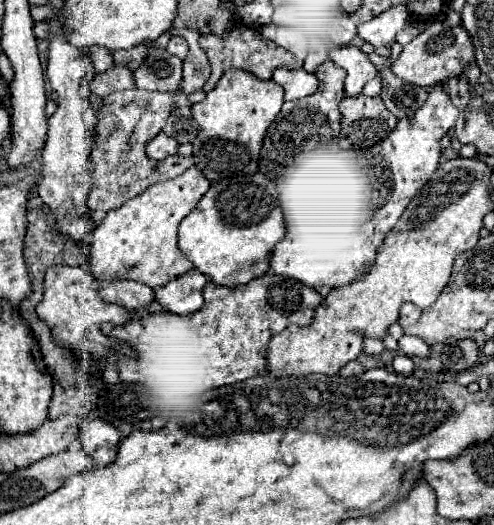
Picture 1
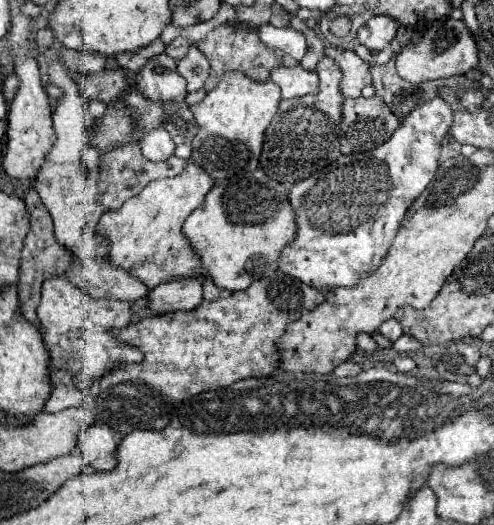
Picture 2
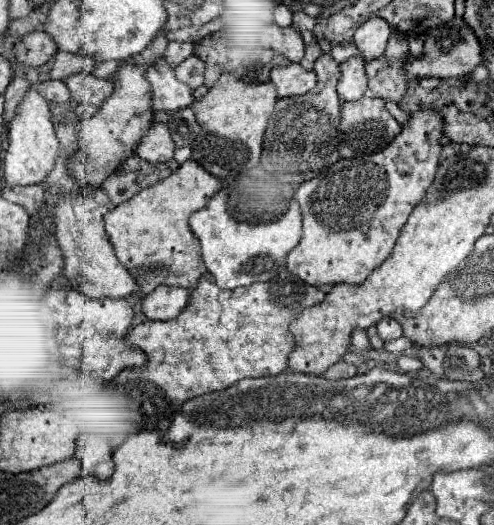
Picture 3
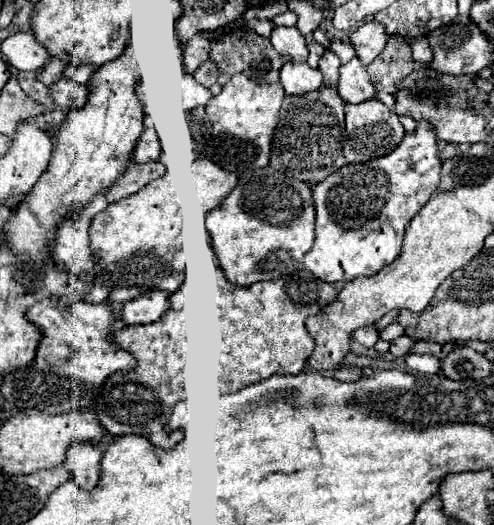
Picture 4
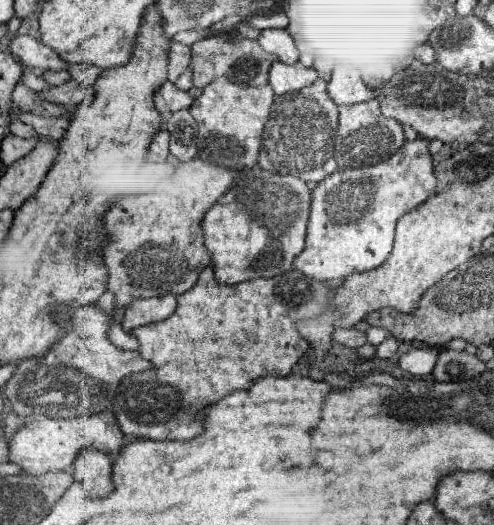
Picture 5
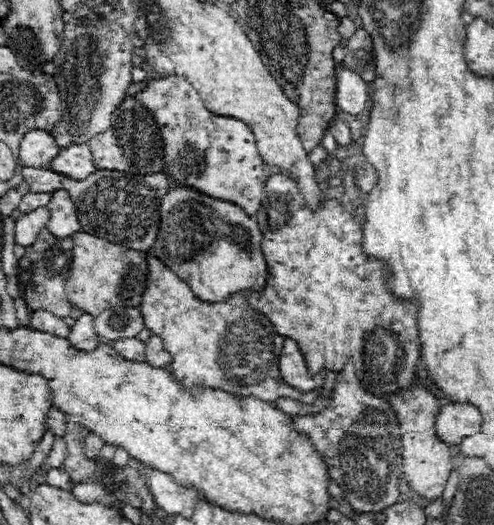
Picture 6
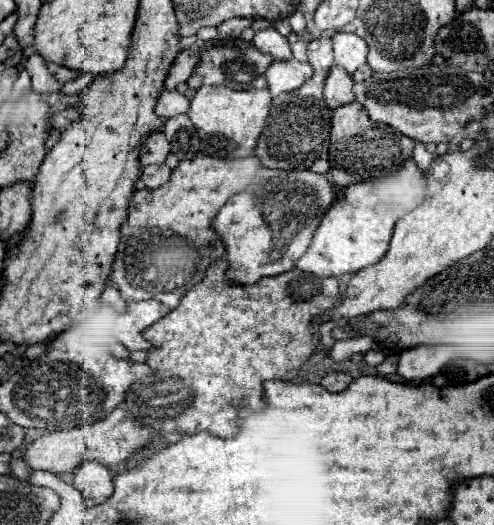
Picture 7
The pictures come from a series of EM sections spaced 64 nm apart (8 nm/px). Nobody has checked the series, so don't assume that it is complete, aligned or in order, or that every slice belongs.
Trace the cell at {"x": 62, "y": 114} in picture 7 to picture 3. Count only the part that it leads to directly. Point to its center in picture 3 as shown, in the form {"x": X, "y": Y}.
{"x": 13, "y": 94}

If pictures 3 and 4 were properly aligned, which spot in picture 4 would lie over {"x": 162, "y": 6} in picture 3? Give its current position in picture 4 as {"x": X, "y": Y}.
{"x": 183, "y": 4}

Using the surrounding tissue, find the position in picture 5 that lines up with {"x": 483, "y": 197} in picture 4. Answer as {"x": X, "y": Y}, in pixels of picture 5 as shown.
{"x": 479, "y": 197}

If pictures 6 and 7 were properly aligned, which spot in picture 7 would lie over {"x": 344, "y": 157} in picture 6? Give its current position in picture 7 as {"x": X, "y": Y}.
{"x": 356, "y": 356}

